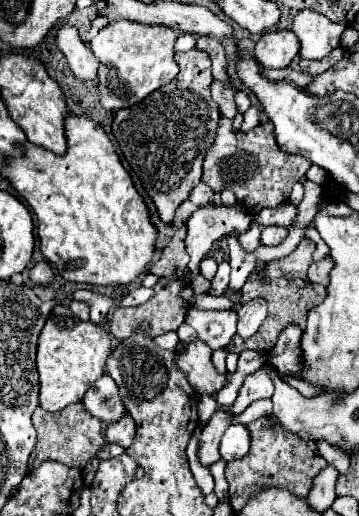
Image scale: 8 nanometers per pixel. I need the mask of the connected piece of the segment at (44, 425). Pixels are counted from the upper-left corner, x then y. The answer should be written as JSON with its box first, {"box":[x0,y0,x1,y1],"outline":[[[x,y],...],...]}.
{"box":[29,402,105,470],"outline":[[[83,402],[71,404],[71,406],[67,406],[67,408],[61,410],[61,412],[47,412],[47,410],[43,410],[43,408],[35,408],[35,412],[33,412],[33,426],[35,426],[35,430],[37,430],[37,444],[35,444],[35,450],[33,450],[31,456],[29,456],[29,468],[33,470],[33,468],[37,468],[39,464],[43,464],[45,460],[57,460],[57,462],[61,462],[61,464],[65,464],[65,466],[83,470],[83,468],[89,464],[89,460],[97,454],[97,450],[103,448],[103,444],[105,444],[105,438],[101,436],[101,422],[91,416],[91,452],[63,452],[63,450],[69,446],[69,442],[71,442],[73,438],[75,438],[75,442],[77,442],[77,436],[79,436],[79,432],[81,432],[83,420],[85,420]]]}

